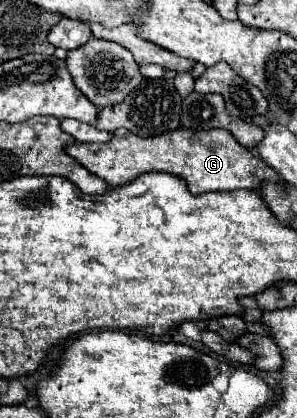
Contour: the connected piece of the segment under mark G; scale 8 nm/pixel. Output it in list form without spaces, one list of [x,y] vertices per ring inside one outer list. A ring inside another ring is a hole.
[[[177,128],[173,132],[165,132],[153,138],[141,138],[127,130],[115,130],[109,142],[105,144],[69,144],[65,152],[75,158],[81,166],[85,166],[91,174],[101,176],[111,188],[127,184],[143,172],[159,170],[171,172],[187,180],[191,192],[201,194],[205,190],[259,190],[263,180],[277,182],[281,176],[269,168],[259,156],[253,156],[249,148],[241,146],[231,132],[227,130],[187,130]]]

